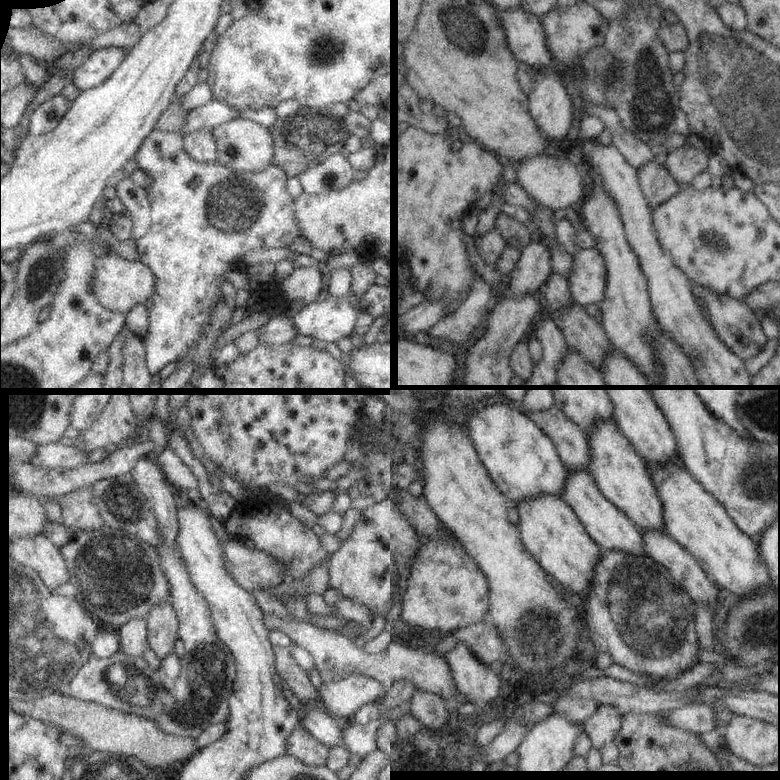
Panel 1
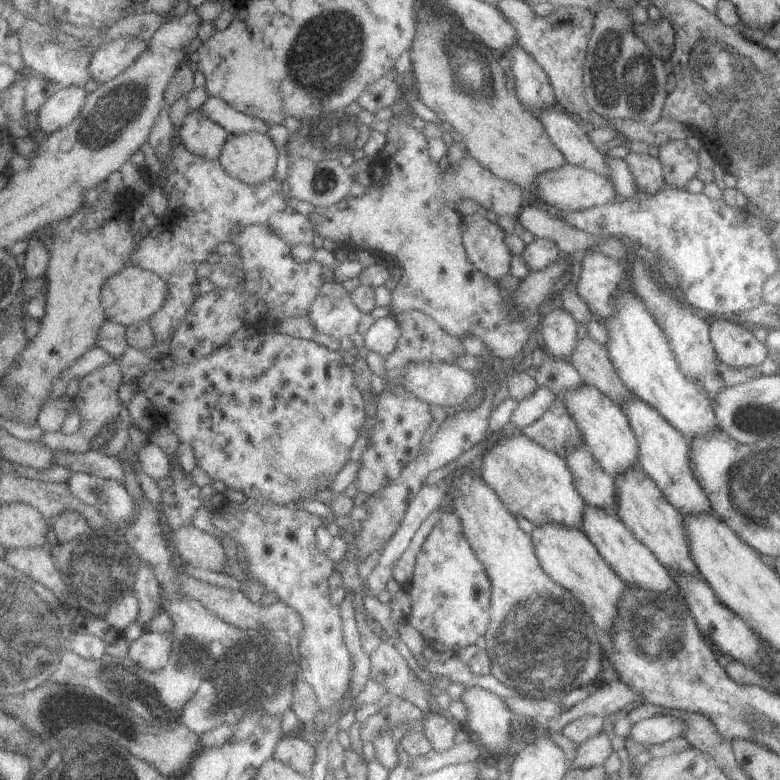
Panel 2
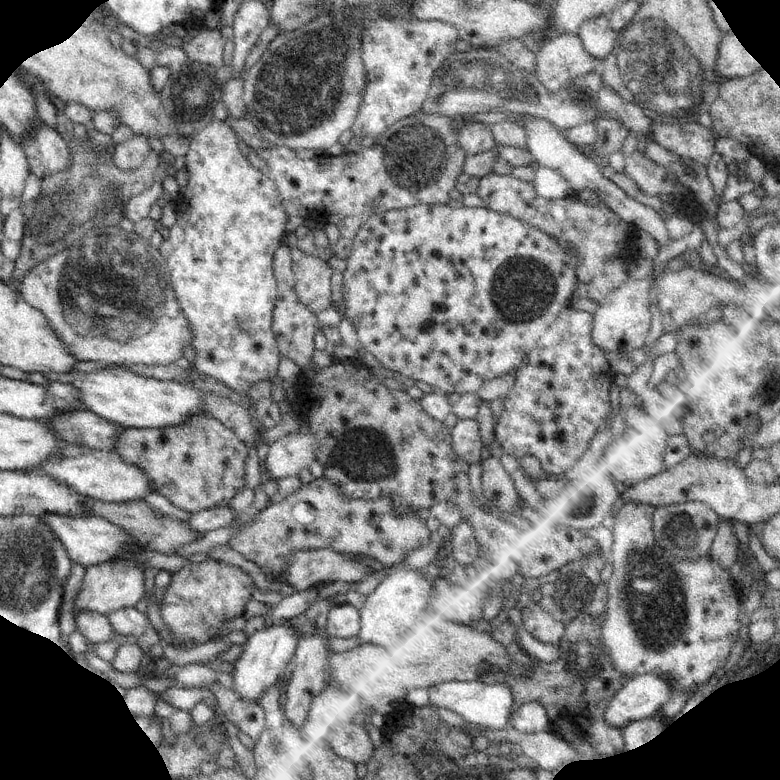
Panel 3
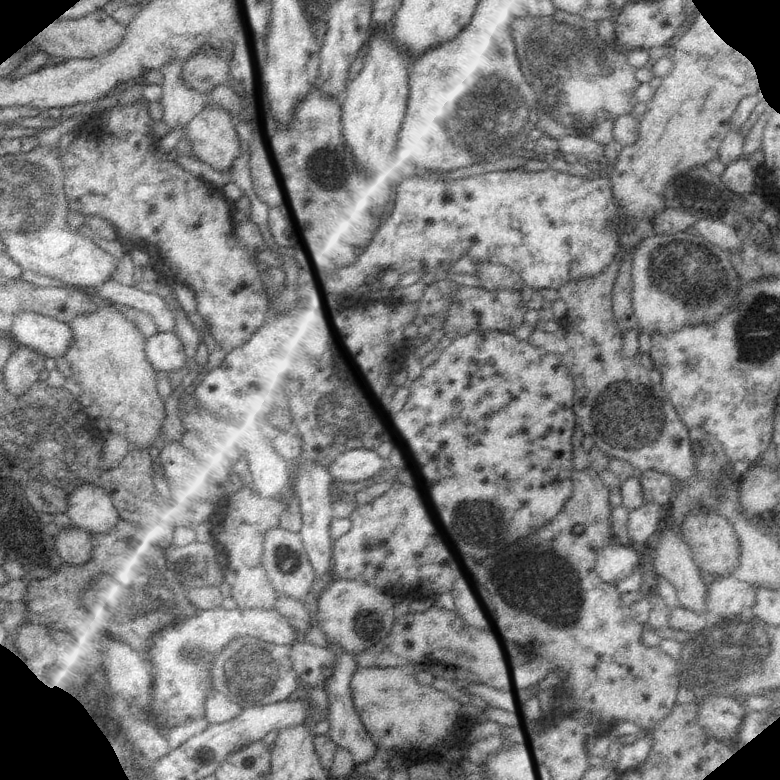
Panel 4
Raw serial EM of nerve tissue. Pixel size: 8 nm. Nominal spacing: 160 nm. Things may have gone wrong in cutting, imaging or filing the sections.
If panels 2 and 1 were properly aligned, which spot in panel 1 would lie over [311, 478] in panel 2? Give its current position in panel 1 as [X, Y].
[319, 482]

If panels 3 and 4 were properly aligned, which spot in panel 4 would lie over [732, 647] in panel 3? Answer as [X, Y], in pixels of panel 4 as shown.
[145, 727]

